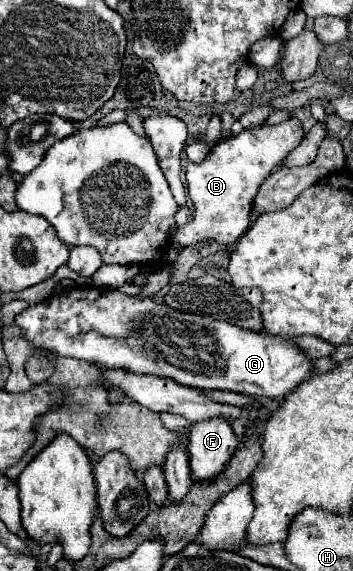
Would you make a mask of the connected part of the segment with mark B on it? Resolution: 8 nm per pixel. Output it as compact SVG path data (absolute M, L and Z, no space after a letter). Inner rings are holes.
M291 117L277 125L263 123L257 127L243 129L239 135L231 135L219 141L209 151L203 163L189 163L185 173L195 211L189 223L183 224L183 227L175 225L173 241L185 247L201 241L217 241L223 245L239 241L239 237L249 227L249 215L259 185L265 181L265 177L269 177L269 173L281 167L285 157L301 143L303 135L305 133L297 117Z

